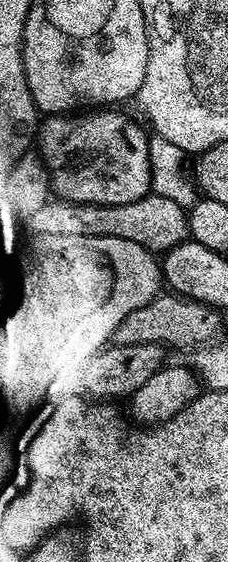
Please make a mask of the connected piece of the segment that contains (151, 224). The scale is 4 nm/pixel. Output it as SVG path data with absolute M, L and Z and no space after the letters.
M151 194L136 202L123 204L81 204L61 198L51 198L40 206L40 210L25 217L24 224L34 231L35 237L44 234L84 234L85 236L107 236L124 238L136 242L155 254L171 252L176 246L191 239L190 217L187 209L168 197Z

